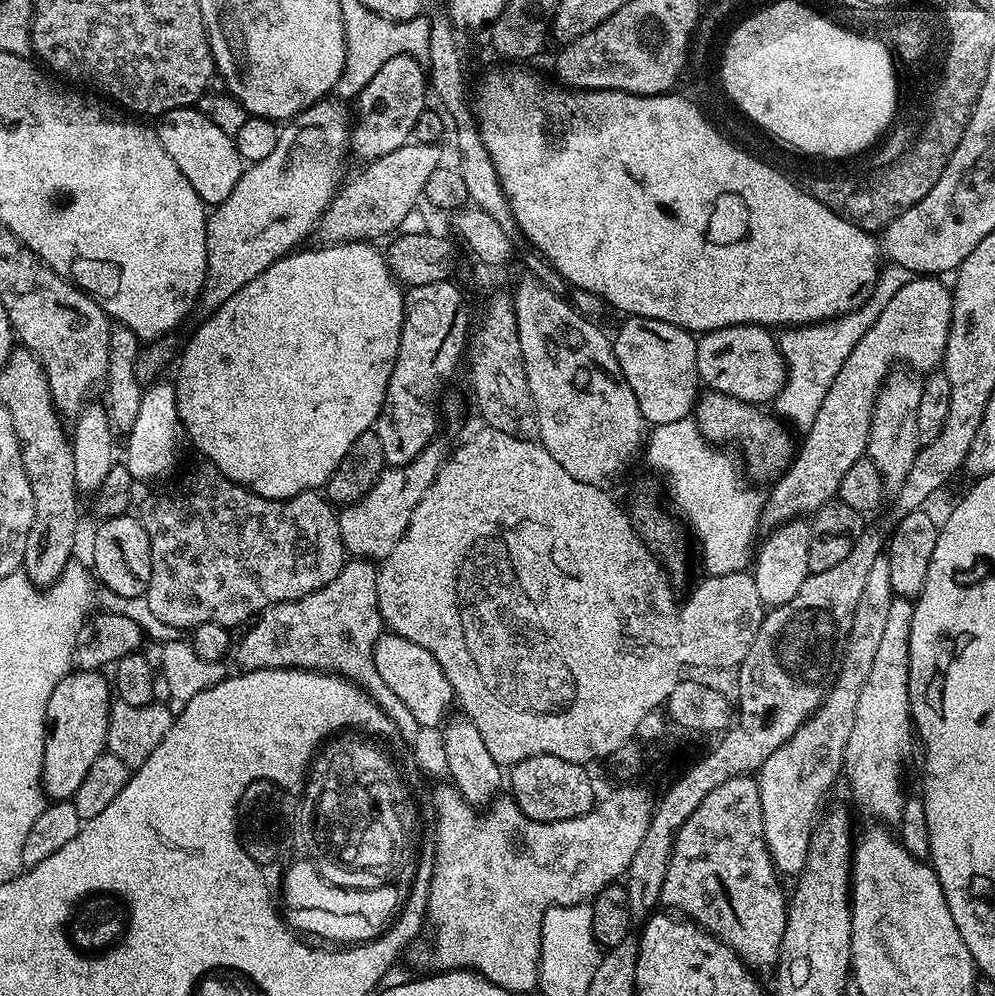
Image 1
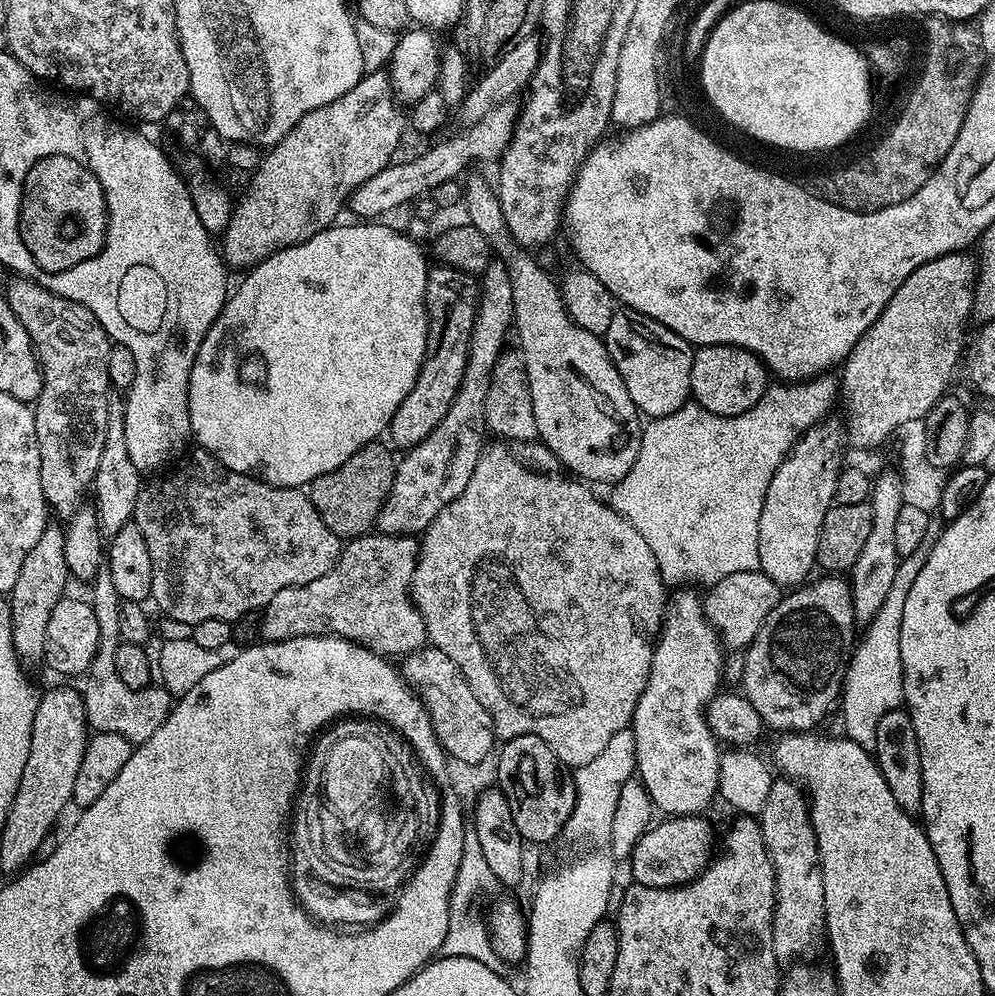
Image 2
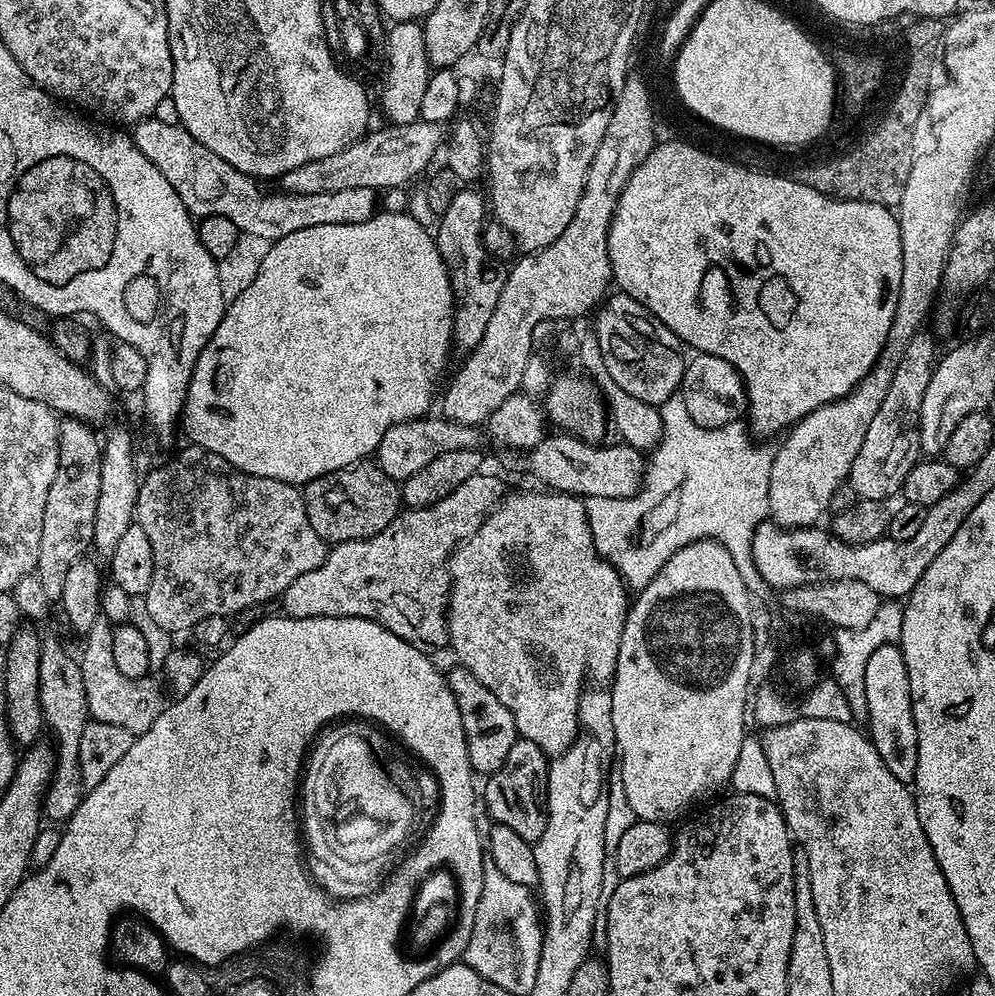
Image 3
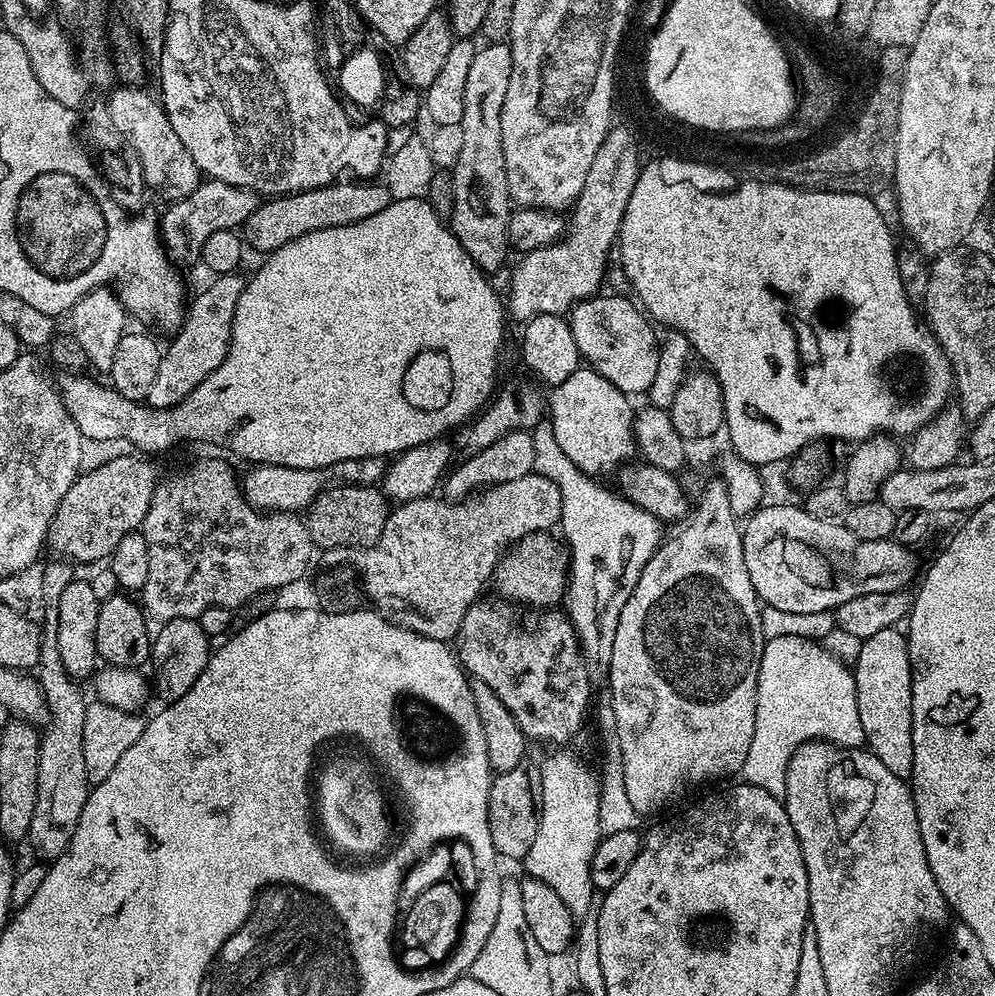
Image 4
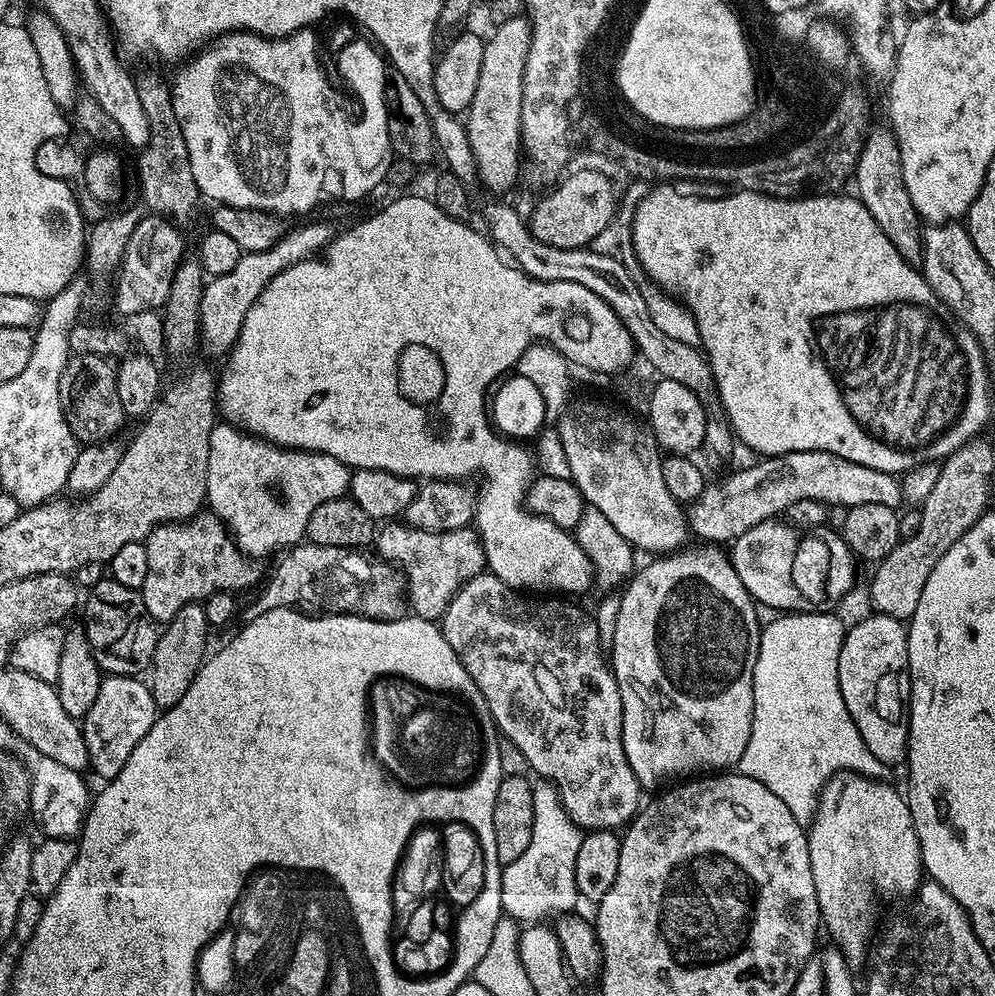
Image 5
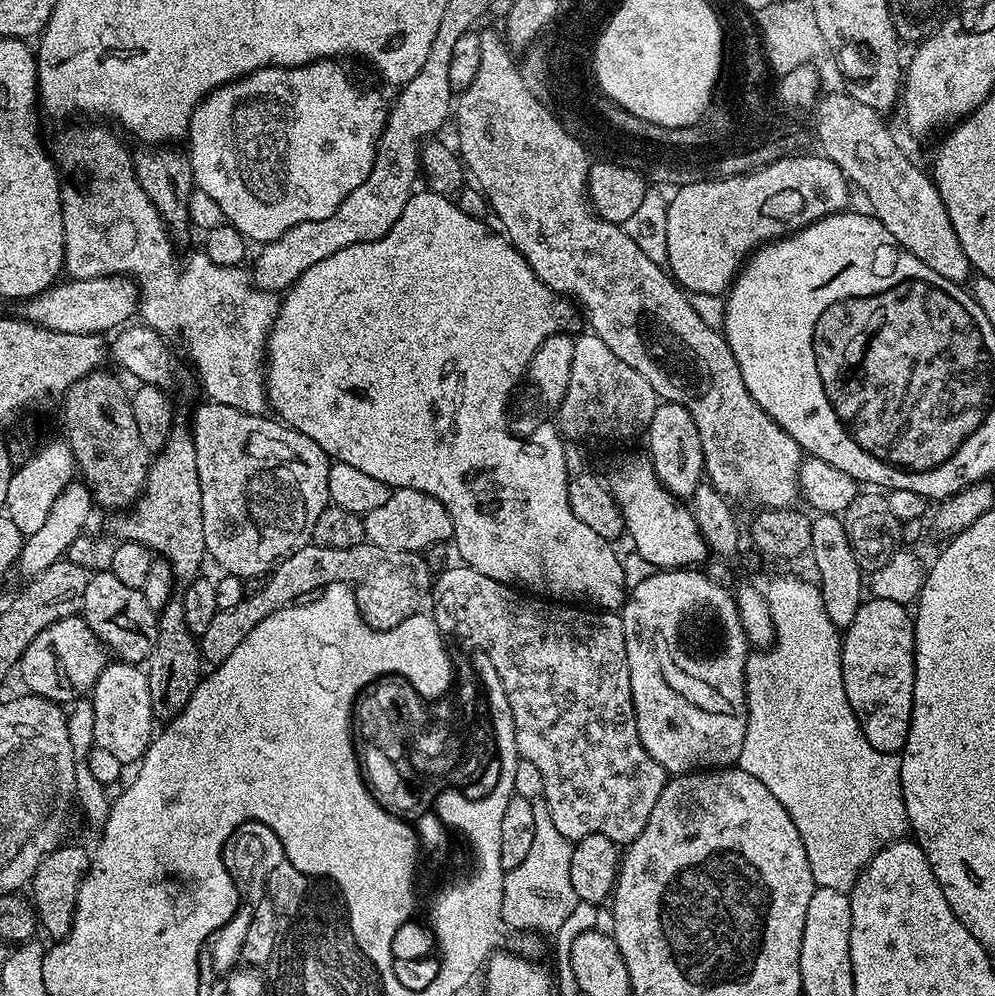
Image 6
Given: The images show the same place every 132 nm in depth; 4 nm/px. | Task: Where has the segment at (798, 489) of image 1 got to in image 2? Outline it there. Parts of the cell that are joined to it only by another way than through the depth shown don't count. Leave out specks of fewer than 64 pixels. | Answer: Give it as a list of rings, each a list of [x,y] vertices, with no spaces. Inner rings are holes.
[[[967,251],[951,252],[942,258],[934,258],[922,266],[918,266],[918,270],[914,270],[914,274],[910,274],[910,278],[906,278],[906,282],[902,282],[902,286],[898,286],[898,290],[894,290],[894,298],[890,298],[890,302],[886,302],[886,306],[879,318],[874,322],[874,326],[870,326],[870,330],[866,330],[866,334],[858,340],[854,350],[848,355],[847,360],[844,361],[842,365],[844,377],[842,375],[839,377],[838,388],[842,393],[842,404],[844,400],[844,406],[848,410],[846,440],[849,445],[853,444],[856,448],[878,447],[888,435],[896,434],[904,422],[924,419],[928,411],[949,391],[948,383],[951,382],[952,375],[956,372],[956,363],[959,362],[960,351],[964,348],[964,327],[967,326],[968,320],[971,321],[973,319],[972,303],[974,302],[974,294],[972,291],[976,289],[976,269],[978,264],[973,257],[971,260],[968,255]]]

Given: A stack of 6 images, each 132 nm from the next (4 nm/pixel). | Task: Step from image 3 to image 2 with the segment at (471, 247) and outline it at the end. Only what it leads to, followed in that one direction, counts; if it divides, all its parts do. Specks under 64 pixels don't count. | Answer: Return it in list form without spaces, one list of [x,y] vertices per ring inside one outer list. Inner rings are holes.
[[[437,263],[429,267],[426,286],[428,349],[424,361],[420,364],[414,390],[406,394],[402,406],[398,406],[386,429],[387,435],[392,435],[393,442],[400,450],[413,448],[418,442],[425,440],[436,429],[438,422],[442,422],[446,410],[450,410],[454,394],[458,394],[462,374],[466,370],[470,338],[474,330],[476,308],[479,305],[480,286],[477,277],[452,268],[449,264]]]

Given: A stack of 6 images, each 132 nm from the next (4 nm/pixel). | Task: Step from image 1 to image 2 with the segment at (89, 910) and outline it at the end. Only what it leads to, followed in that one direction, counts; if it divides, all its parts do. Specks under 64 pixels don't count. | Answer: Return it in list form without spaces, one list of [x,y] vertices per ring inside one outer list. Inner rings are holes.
[[[112,892],[112,896],[108,896],[108,900],[104,900],[104,904],[100,904],[84,924],[80,924],[76,932],[76,952],[88,976],[116,980],[116,976],[124,976],[124,972],[132,968],[132,960],[144,952],[147,937],[148,920],[144,920],[140,900],[136,900],[136,896],[128,896],[128,892]]]

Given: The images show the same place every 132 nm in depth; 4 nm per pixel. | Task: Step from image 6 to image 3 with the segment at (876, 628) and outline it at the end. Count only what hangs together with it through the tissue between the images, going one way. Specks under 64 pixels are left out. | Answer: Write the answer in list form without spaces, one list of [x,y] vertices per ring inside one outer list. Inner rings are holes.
[[[899,643],[878,646],[866,662],[866,732],[878,750],[886,770],[894,778],[915,781],[918,770],[918,730],[914,726],[914,710],[910,698],[910,678]]]

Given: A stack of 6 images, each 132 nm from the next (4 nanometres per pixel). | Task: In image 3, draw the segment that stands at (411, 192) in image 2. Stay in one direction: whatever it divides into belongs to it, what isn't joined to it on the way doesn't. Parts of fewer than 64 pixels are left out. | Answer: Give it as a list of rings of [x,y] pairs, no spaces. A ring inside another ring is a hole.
[[[149,118],[139,121],[134,128],[134,139],[138,150],[158,166],[158,171],[166,177],[166,182],[174,186],[174,194],[182,198],[182,206],[186,206],[188,213],[194,218],[203,218],[206,216],[221,216],[234,226],[238,226],[240,233],[258,234],[259,237],[270,241],[278,238],[286,238],[286,234],[294,234],[294,230],[306,230],[320,225],[358,225],[366,222],[374,216],[378,210],[378,194],[375,189],[347,189],[336,190],[321,194],[290,194],[288,192],[275,191],[270,196],[263,196],[256,189],[257,181],[251,176],[242,174],[230,166],[214,150],[206,150],[198,138],[194,138],[185,130],[179,122],[168,120],[156,120]]]

